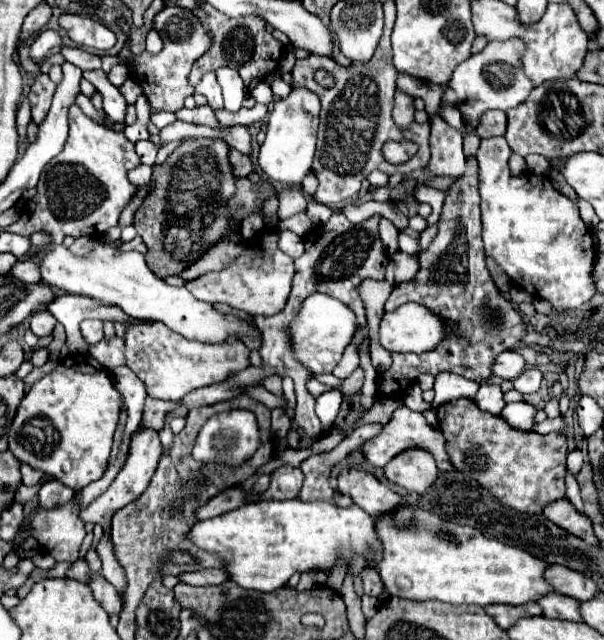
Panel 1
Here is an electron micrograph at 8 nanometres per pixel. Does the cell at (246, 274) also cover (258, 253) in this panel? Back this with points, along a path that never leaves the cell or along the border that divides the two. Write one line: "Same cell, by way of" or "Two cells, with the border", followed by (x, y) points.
Same cell, by way of (249, 274)

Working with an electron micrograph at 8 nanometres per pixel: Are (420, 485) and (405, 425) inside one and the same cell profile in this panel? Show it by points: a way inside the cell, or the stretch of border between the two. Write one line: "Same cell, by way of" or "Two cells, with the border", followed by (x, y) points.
Two cells, with the border (383, 469), (386, 464), (390, 463), (390, 460), (402, 455), (402, 452), (421, 450), (434, 457), (440, 474)

